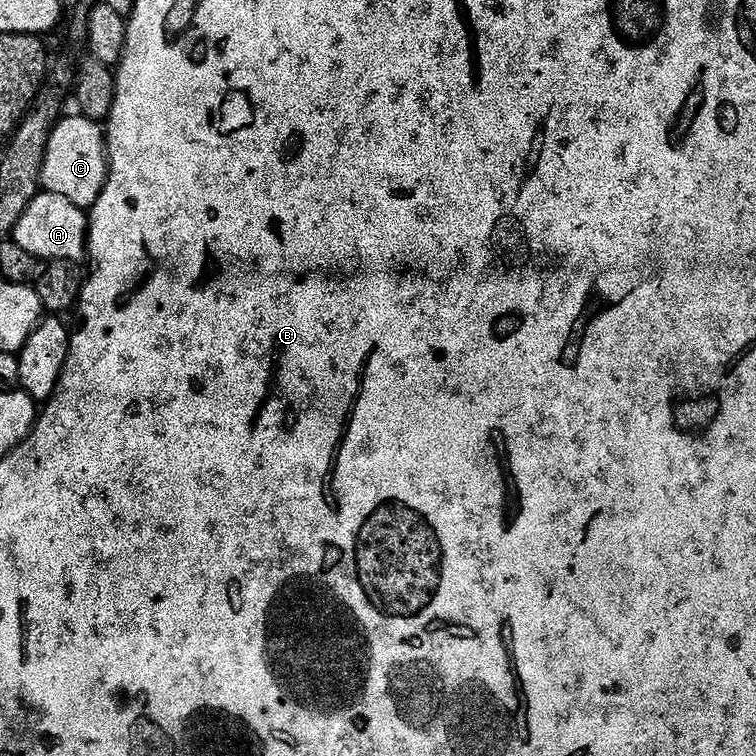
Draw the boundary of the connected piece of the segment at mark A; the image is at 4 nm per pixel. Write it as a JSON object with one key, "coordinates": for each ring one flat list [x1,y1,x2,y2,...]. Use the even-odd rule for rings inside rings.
{"coordinates":[[41,191,39,196,32,199,30,206,26,206,26,214,18,218,18,226,10,236,18,246,22,246,22,250,26,250,26,254,34,254,41,262,77,262,76,260,80,259,83,261,88,247,88,217,85,209,74,206,70,198,62,198,62,194]]}

